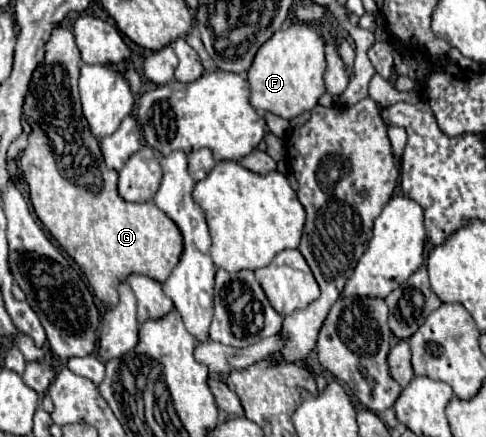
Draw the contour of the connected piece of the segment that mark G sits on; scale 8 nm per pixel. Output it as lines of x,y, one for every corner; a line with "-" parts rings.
56,28
46,46
46,56
32,74
30,92
24,98
22,114
32,126
28,134
28,146
20,156
20,170
28,182
32,206
44,228
58,240
58,244
72,256
72,260
84,270
94,295
104,304
114,306
118,302
118,282
130,274
144,274
158,282
164,282
174,270
182,254
182,238
178,226
150,202
132,204
120,198
116,190
118,172
106,168
100,142
90,132
90,126
82,114
78,96
78,74
80,74
80,54
76,54
76,44
72,32
66,28

